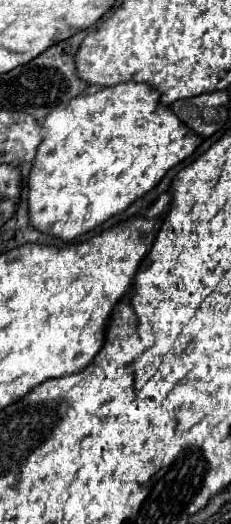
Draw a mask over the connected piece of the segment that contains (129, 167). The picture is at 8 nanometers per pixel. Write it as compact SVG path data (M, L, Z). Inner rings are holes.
M120 83L114 87L102 87L96 93L88 93L88 95L80 95L68 103L60 103L58 107L54 107L50 111L50 115L44 121L42 127L42 143L38 147L38 155L34 159L32 171L30 171L30 191L28 191L28 203L30 203L30 223L42 231L42 233L50 233L56 235L64 241L76 239L82 233L102 225L106 219L110 219L112 215L124 211L130 203L134 203L138 197L142 197L144 193L148 193L152 187L156 187L160 183L160 179L172 169L176 167L180 161L184 161L186 157L190 157L196 147L202 143L200 135L192 135L192 131L188 131L188 127L184 127L184 123L180 123L180 119L176 119L176 115L172 115L172 109L164 103L160 103L160 93L156 93L156 89L152 89L148 83Z

